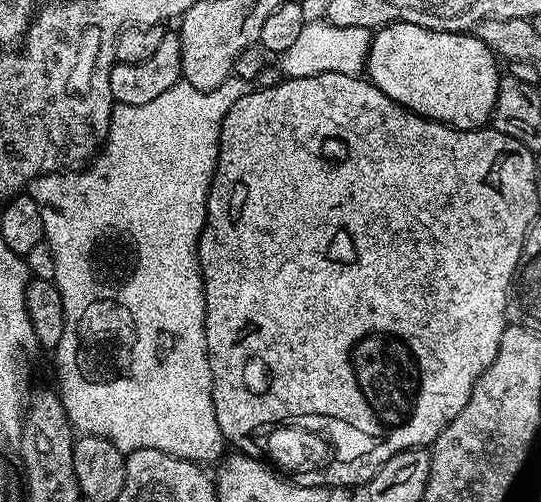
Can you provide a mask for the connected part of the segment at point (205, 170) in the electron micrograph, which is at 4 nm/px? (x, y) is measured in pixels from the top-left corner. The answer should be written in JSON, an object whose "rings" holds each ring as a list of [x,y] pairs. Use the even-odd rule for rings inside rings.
{"rings":[[[233,75],[212,91],[200,91],[179,79],[162,95],[156,95],[156,99],[148,99],[148,103],[115,104],[110,113],[110,129],[100,152],[89,162],[88,167],[71,172],[74,174],[70,177],[70,185],[34,183],[29,186],[29,196],[40,207],[45,244],[49,245],[54,256],[53,282],[60,291],[64,313],[64,332],[54,350],[58,379],[56,391],[66,417],[75,430],[87,436],[106,438],[123,453],[140,449],[160,450],[195,463],[217,462],[223,456],[224,438],[216,423],[210,360],[206,350],[206,304],[202,290],[202,272],[198,266],[198,240],[206,222],[206,204],[210,194],[210,180],[214,177],[214,168],[218,162],[218,133],[222,129],[222,120],[228,115],[232,103],[251,92],[251,89],[251,82]]]}

